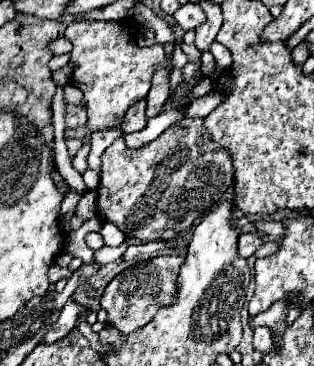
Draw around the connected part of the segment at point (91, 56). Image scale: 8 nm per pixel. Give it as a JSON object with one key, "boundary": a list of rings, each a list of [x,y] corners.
{"boundary":[[[74,21],[72,25],[68,25],[64,37],[70,39],[72,45],[74,45],[74,49],[72,49],[72,63],[74,63],[76,67],[74,67],[74,73],[72,73],[72,85],[76,85],[78,89],[84,91],[84,101],[86,101],[86,109],[88,109],[88,129],[90,129],[90,131],[98,131],[98,129],[108,129],[108,127],[120,127],[120,121],[122,121],[124,113],[128,111],[128,107],[130,107],[132,103],[136,103],[136,101],[140,101],[140,99],[144,99],[144,97],[148,95],[148,91],[150,91],[150,81],[152,81],[152,75],[154,75],[154,69],[156,69],[160,63],[164,63],[164,59],[166,59],[164,47],[162,47],[162,45],[138,47],[138,43],[136,43],[136,35],[128,33],[126,23],[122,23],[122,21],[120,21],[120,23],[100,23],[100,21],[96,21],[96,23],[88,23],[88,21]]]}

